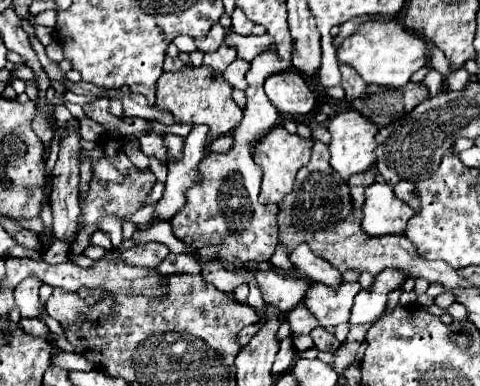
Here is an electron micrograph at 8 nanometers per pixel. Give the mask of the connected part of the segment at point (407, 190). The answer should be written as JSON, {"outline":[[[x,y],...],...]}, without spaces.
{"outline":[[[399,182],[399,184],[395,184],[393,186],[393,190],[395,190],[395,194],[397,194],[397,198],[401,198],[403,202],[407,202],[415,212],[420,211],[420,204],[415,198],[414,194],[418,190],[415,183],[412,182]]]}

